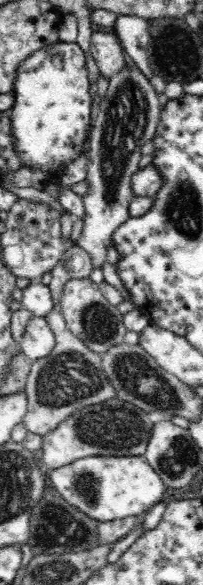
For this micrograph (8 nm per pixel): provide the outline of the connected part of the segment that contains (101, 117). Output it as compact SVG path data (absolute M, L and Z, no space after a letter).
M126 64L125 69L112 78L88 137L90 162L85 179L88 191L83 196L83 229L75 241L75 245L86 252L93 269L106 265L108 247L115 245L114 231L130 219L129 205L135 196L132 177L140 167L142 145L156 136L162 113L154 87L136 65Z

